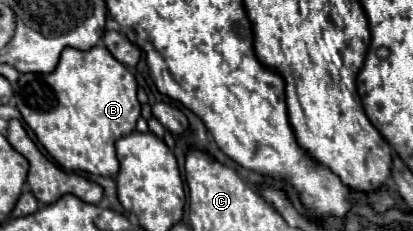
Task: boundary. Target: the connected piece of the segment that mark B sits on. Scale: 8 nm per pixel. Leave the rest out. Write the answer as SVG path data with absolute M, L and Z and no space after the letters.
M94 46L86 52L76 48L64 48L60 62L50 74L20 74L16 100L24 122L36 134L38 142L46 152L68 172L90 172L96 176L114 178L120 172L120 162L116 158L116 142L136 130L140 118L140 102L136 98L136 78L120 64L104 46Z

